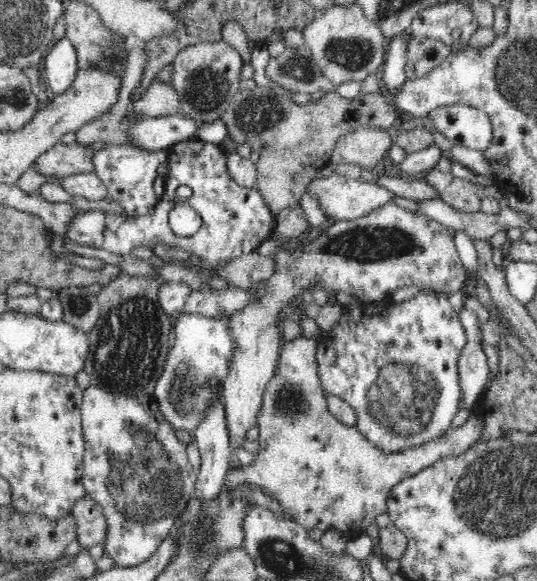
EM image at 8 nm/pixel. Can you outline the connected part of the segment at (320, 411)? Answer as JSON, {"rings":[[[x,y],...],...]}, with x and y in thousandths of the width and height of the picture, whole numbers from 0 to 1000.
{"rings":[[[562,577],[542,585],[542,590],[534,590],[531,597],[523,596],[527,604],[523,604],[523,614],[520,614],[514,628],[516,642],[508,642],[505,657],[499,659],[499,670],[490,680],[490,690],[484,692],[482,706],[477,707],[475,714],[475,731],[479,731],[482,738],[482,752],[479,757],[484,766],[484,778],[477,781],[477,788],[467,800],[451,802],[451,806],[447,806],[447,800],[439,800],[445,811],[426,812],[421,836],[426,842],[439,842],[445,831],[471,831],[471,835],[480,835],[480,838],[492,838],[492,849],[512,859],[512,862],[531,876],[531,888],[559,900],[568,910],[574,912],[587,907],[587,910],[598,910],[603,917],[613,914],[613,910],[626,910],[639,917],[639,921],[654,923],[657,919],[676,917],[682,905],[691,904],[704,886],[719,883],[721,861],[724,859],[728,840],[739,835],[749,824],[780,814],[782,809],[818,793],[819,788],[862,780],[870,776],[877,766],[890,761],[894,757],[894,742],[898,740],[898,725],[894,725],[890,718],[873,718],[868,726],[860,733],[851,735],[844,745],[827,747],[819,754],[806,756],[806,759],[791,759],[788,766],[762,768],[758,773],[730,775],[728,780],[719,780],[717,775],[706,771],[695,759],[689,759],[687,754],[667,738],[667,733],[644,733],[613,713],[609,692],[605,688],[609,678],[600,670],[600,659],[592,642],[590,592],[590,585],[587,587],[581,582]]]}

